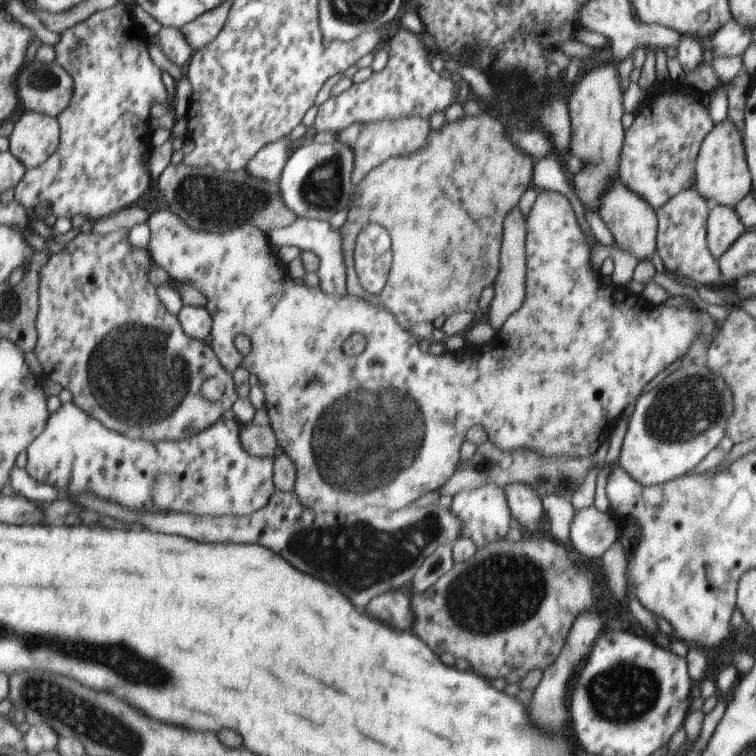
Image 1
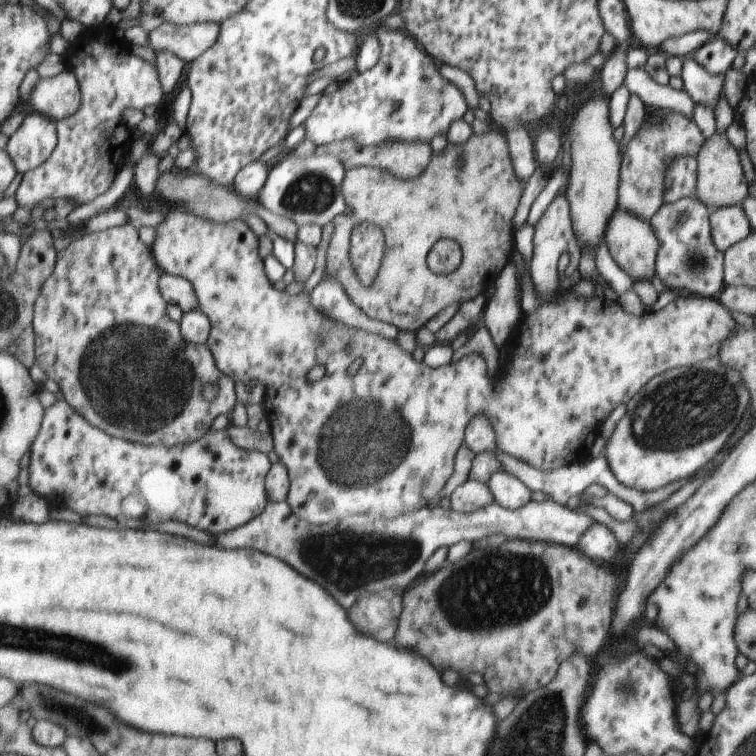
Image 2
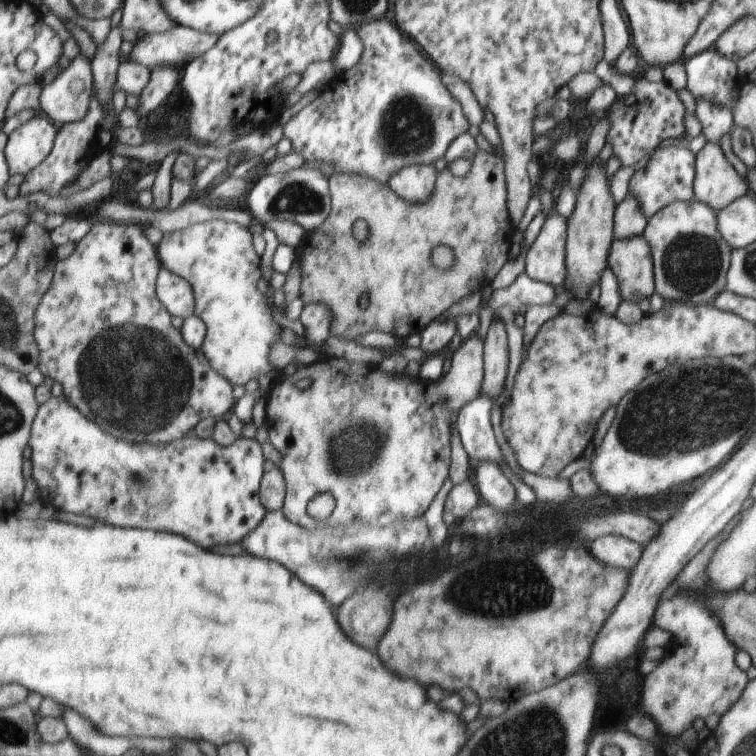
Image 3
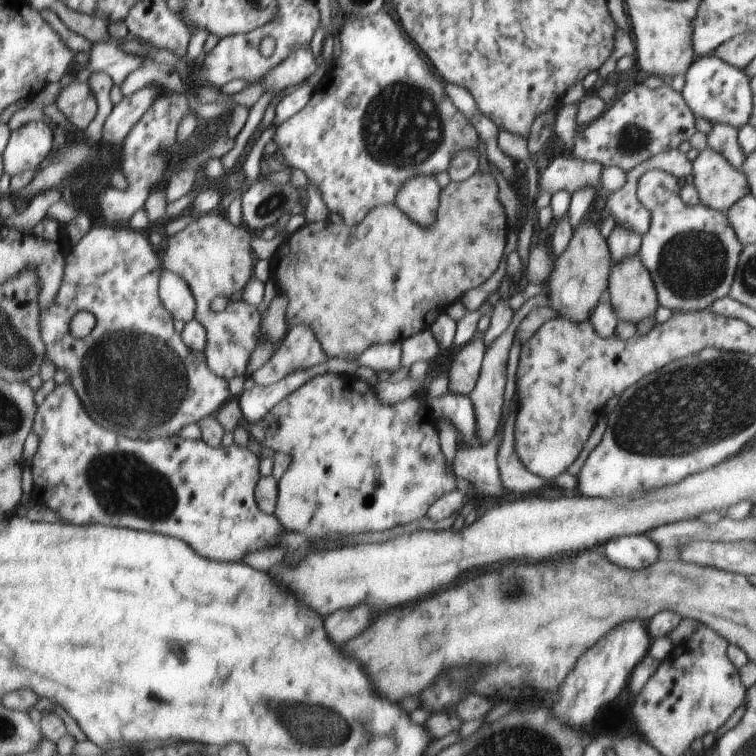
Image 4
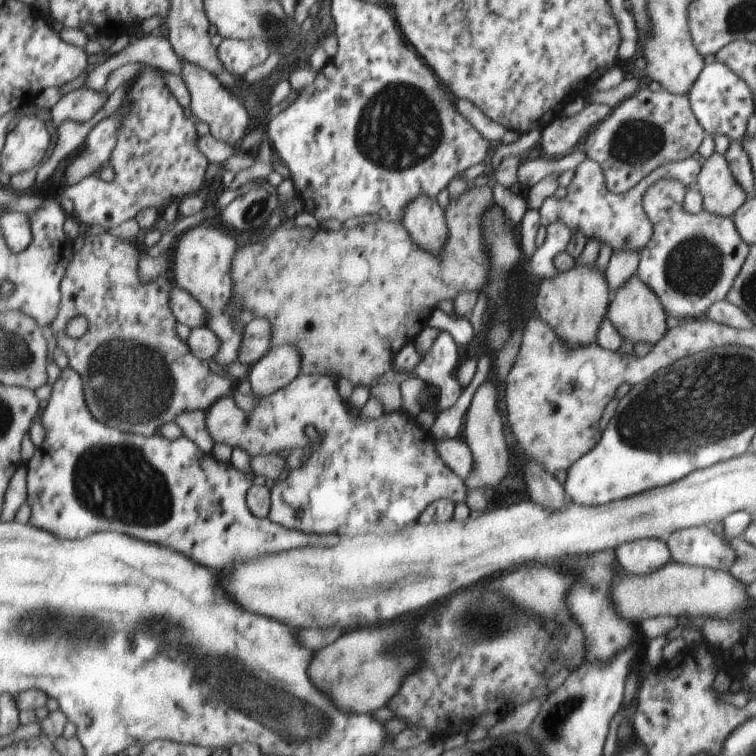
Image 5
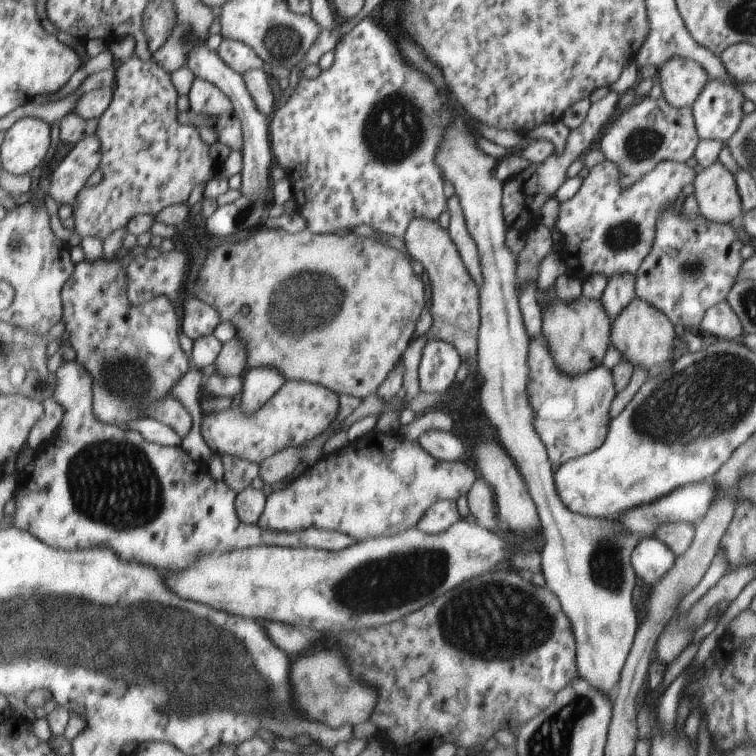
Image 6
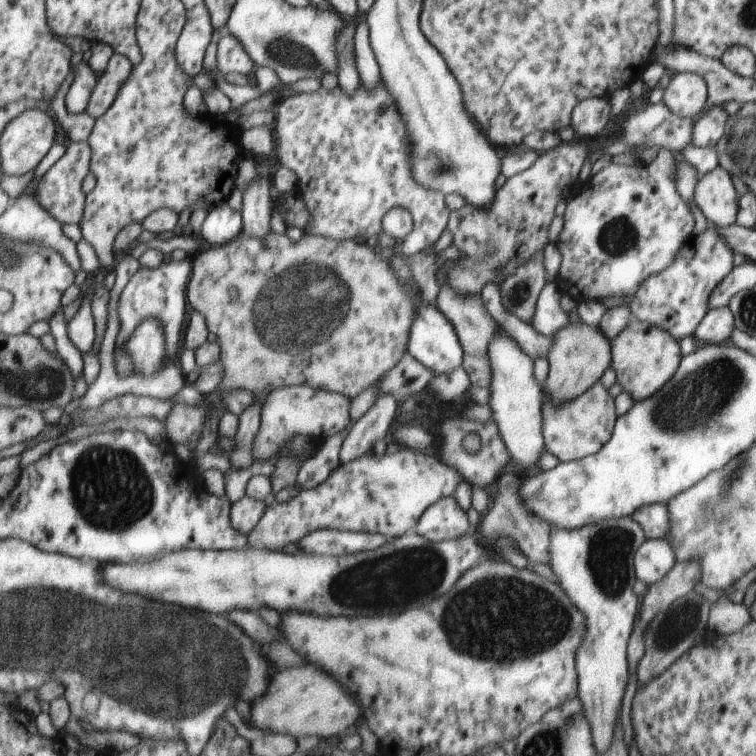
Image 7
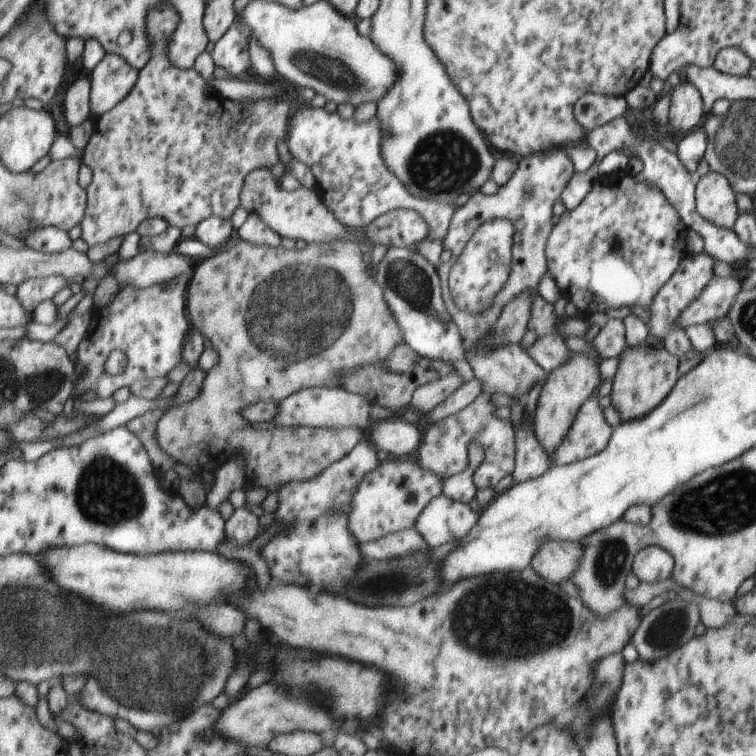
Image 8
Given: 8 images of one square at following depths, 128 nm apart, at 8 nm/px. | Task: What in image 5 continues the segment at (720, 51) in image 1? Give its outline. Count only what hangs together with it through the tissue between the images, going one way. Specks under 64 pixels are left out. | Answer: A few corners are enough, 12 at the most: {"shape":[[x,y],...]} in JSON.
{"shape":[[708,63],[687,95],[706,134],[745,134],[749,86]]}

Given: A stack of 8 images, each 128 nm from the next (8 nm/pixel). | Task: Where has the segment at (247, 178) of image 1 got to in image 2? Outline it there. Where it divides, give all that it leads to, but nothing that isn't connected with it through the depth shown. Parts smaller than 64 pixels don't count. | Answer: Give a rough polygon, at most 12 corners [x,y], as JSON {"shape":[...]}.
{"shape":[[166,172],[157,192],[214,222],[254,213],[279,237],[301,228],[268,212],[256,197],[237,195],[209,178]]}

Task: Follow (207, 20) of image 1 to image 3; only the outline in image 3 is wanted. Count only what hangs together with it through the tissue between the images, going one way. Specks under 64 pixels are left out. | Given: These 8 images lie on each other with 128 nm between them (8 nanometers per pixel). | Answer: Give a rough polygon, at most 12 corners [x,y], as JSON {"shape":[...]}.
{"shape":[[175,24],[145,34],[122,57],[154,69],[190,61],[218,37]]}

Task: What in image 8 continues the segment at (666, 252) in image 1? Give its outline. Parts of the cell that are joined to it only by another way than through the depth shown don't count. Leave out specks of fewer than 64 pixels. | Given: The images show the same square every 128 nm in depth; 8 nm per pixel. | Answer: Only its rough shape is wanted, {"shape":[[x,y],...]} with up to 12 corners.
{"shape":[[704,253],[682,260],[649,306],[649,332],[678,360],[692,350],[673,324],[715,276]]}

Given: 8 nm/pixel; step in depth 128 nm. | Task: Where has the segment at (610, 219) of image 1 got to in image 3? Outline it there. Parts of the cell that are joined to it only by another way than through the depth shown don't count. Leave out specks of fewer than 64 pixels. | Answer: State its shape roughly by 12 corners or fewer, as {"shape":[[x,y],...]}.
{"shape":[[644,235],[614,241],[610,271],[621,300],[658,296],[656,265]]}

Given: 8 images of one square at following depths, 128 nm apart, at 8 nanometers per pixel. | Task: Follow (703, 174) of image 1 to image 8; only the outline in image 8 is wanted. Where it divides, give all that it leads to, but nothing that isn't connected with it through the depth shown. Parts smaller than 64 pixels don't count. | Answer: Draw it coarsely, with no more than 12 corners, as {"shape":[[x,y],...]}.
{"shape":[[727,177],[696,178],[698,214],[732,231],[738,218]]}

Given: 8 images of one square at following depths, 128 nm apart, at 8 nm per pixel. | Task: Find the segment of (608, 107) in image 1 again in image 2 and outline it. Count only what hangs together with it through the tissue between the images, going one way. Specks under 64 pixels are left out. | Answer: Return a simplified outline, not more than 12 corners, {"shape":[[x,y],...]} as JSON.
{"shape":[[601,93],[566,130],[578,246],[597,249],[620,208],[620,150]]}

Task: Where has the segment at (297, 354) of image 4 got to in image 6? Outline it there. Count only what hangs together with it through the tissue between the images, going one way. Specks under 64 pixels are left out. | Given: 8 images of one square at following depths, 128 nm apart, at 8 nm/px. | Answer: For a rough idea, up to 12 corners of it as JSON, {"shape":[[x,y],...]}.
{"shape":[[272,367],[248,370],[239,408],[262,408],[286,381]]}

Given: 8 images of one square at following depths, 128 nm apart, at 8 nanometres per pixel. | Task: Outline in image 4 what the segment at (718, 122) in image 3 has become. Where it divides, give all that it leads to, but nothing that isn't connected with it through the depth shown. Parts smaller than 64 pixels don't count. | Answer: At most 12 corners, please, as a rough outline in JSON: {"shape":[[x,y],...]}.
{"shape":[[714,123],[709,147],[723,153],[742,173],[747,158],[739,130]]}

